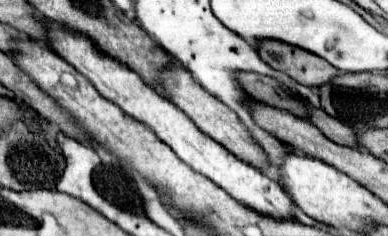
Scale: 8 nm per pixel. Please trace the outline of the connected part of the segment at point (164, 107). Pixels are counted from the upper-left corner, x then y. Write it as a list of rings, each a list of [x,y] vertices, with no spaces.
[[[61,26],[49,28],[49,40],[53,50],[65,58],[69,64],[73,64],[83,76],[87,76],[93,86],[99,90],[101,96],[115,102],[123,112],[133,116],[135,120],[147,124],[161,142],[165,142],[187,166],[191,166],[195,172],[207,176],[217,186],[221,186],[229,196],[233,196],[239,204],[243,204],[249,210],[255,210],[257,214],[275,218],[275,220],[293,220],[293,206],[295,202],[289,198],[289,194],[283,190],[283,186],[269,176],[261,174],[257,168],[237,160],[233,154],[225,152],[215,140],[209,140],[203,132],[197,132],[197,126],[165,96],[157,94],[153,88],[145,86],[145,82],[131,70],[127,70],[121,62],[111,60],[109,56],[97,52],[89,38],[77,36],[73,32],[65,32]]]

